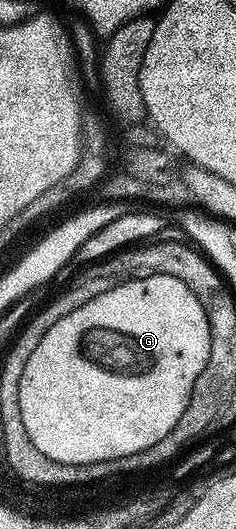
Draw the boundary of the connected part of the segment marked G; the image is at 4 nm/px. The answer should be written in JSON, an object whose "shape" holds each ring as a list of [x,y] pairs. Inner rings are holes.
{"shape":[[[168,274],[138,276],[133,279],[123,279],[112,290],[92,298],[92,302],[84,302],[80,310],[72,310],[72,314],[60,318],[60,322],[56,322],[56,326],[52,326],[52,330],[48,330],[48,334],[40,338],[40,346],[32,350],[32,358],[28,358],[28,366],[22,368],[17,384],[20,418],[24,418],[24,430],[32,446],[36,446],[40,454],[48,454],[48,458],[56,462],[76,464],[120,459],[155,445],[160,438],[164,438],[176,426],[176,422],[184,413],[185,406],[188,405],[193,384],[209,360],[208,318],[205,317],[200,302],[196,300],[196,295],[192,294],[188,286],[180,282],[179,278],[169,277]]]}

